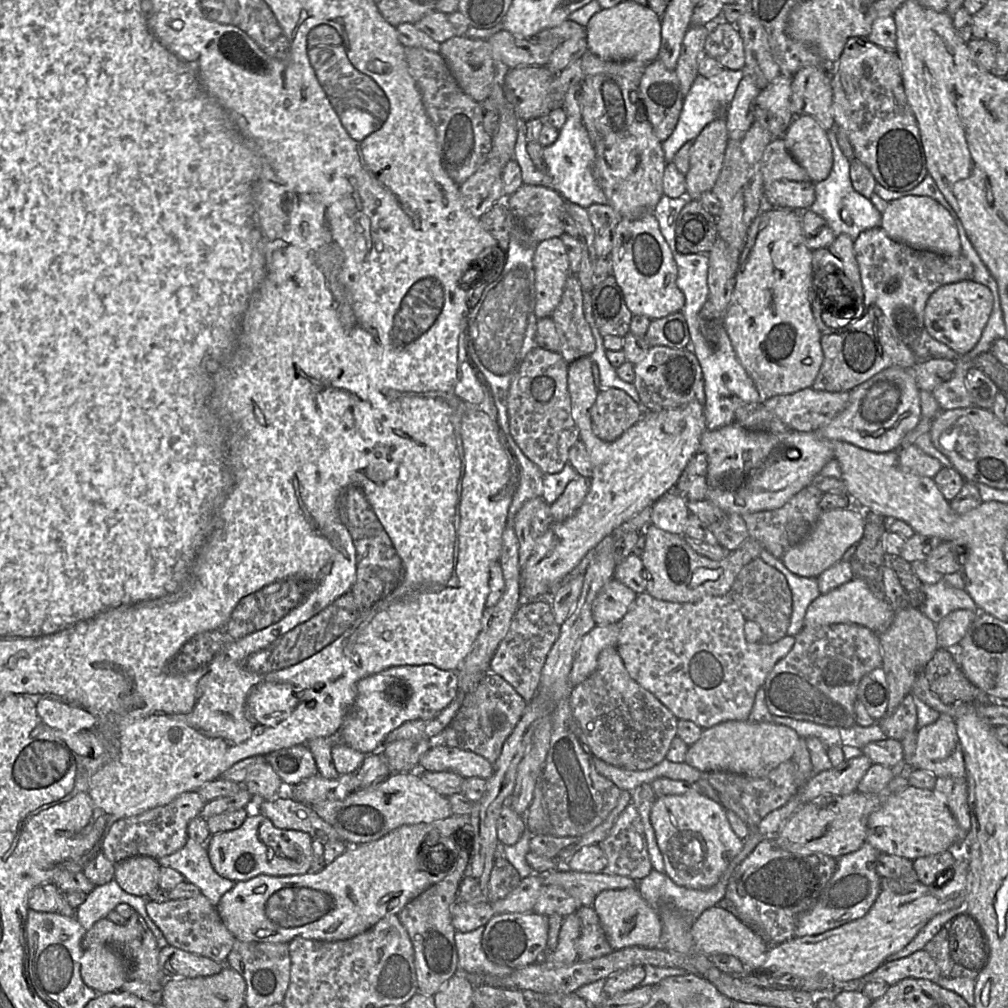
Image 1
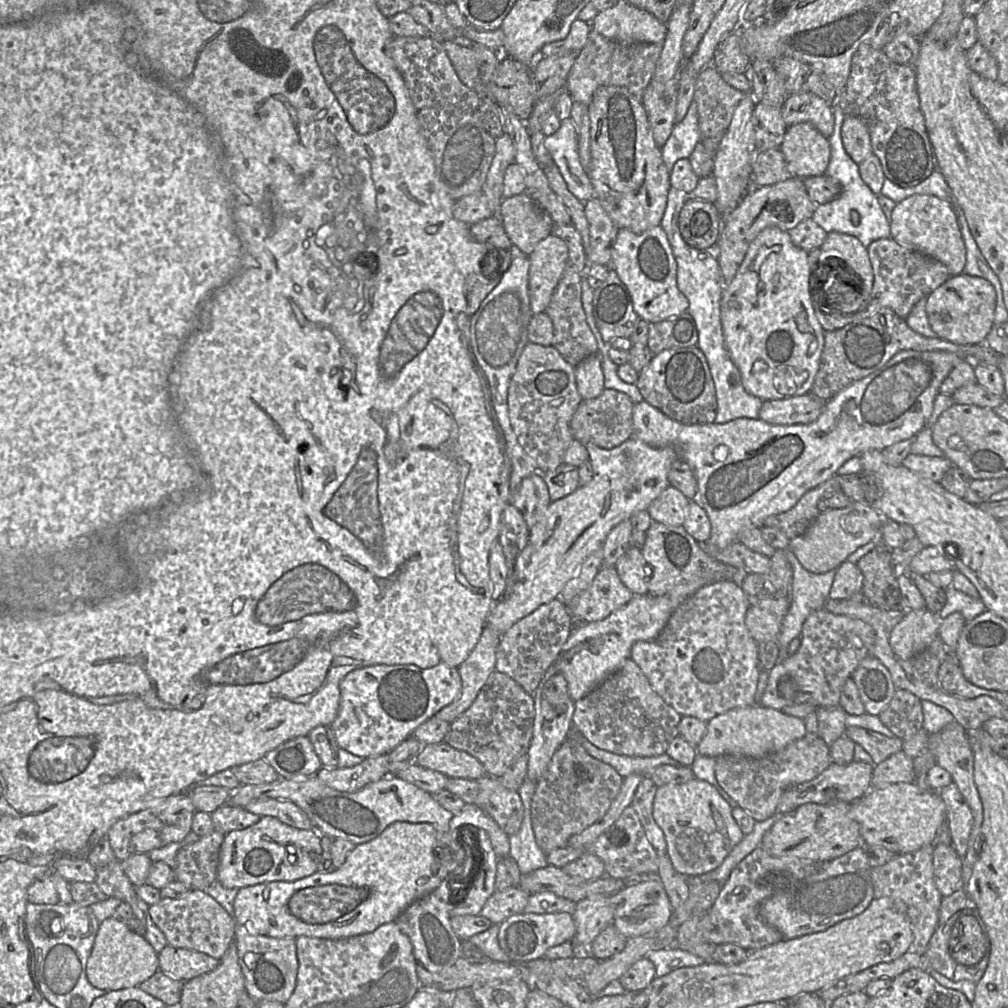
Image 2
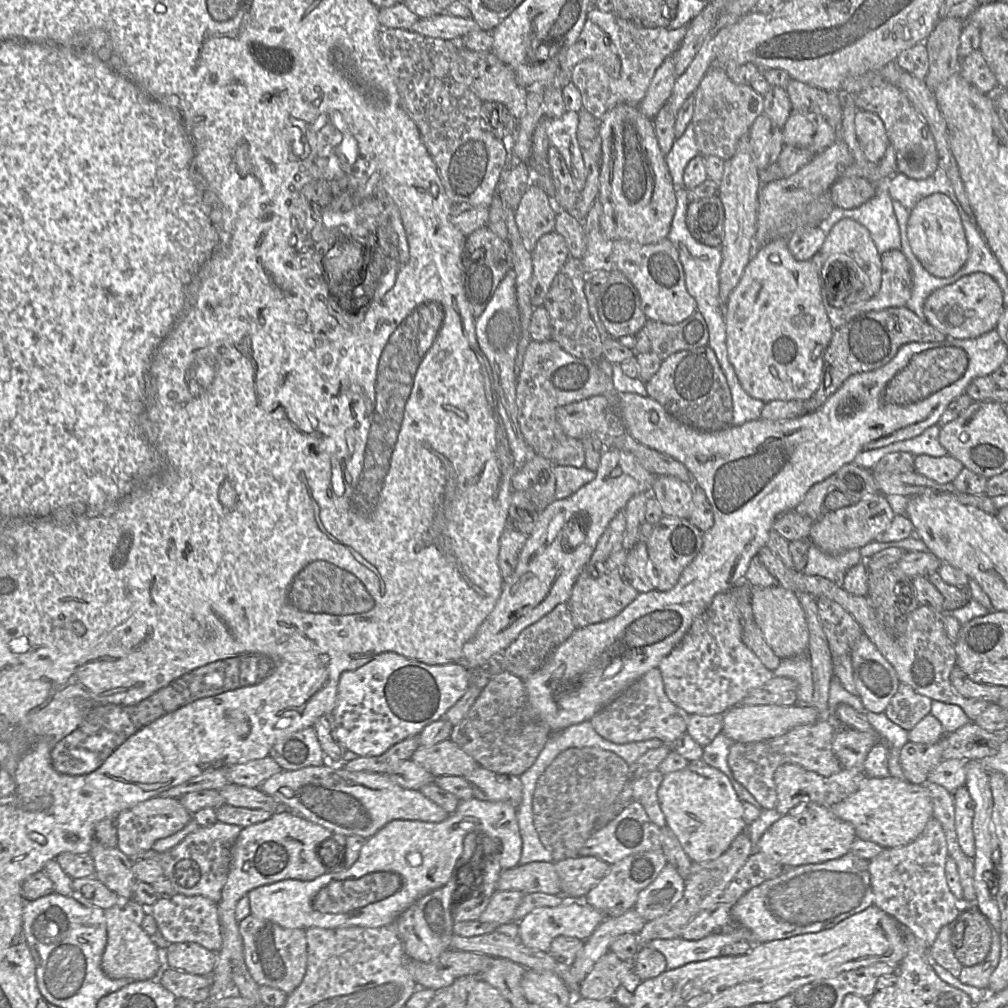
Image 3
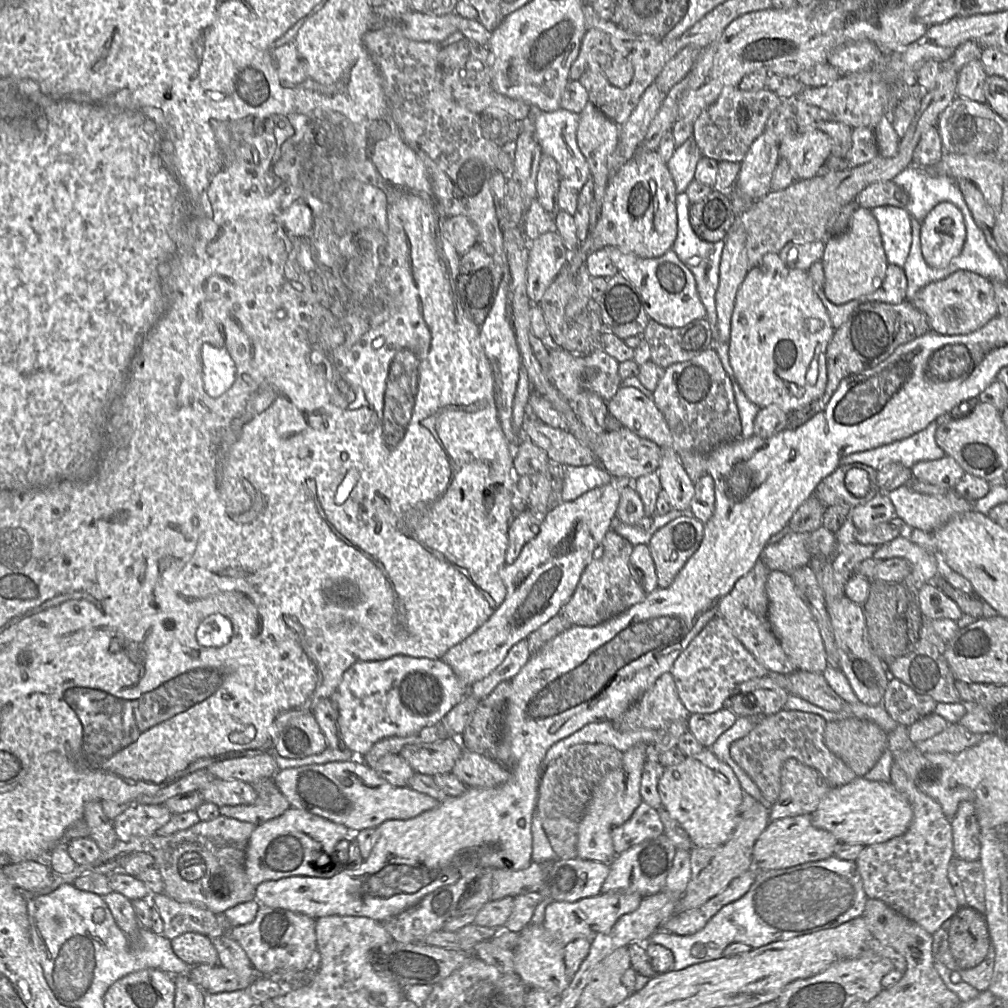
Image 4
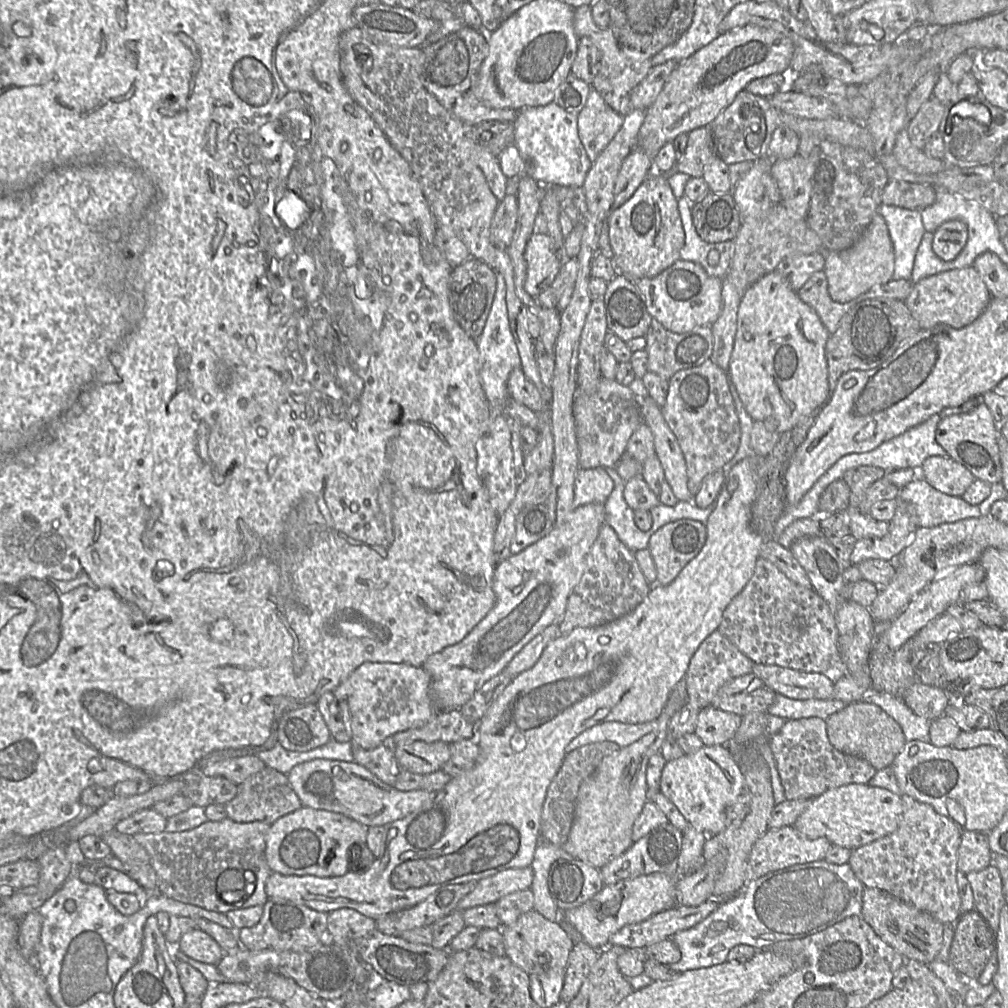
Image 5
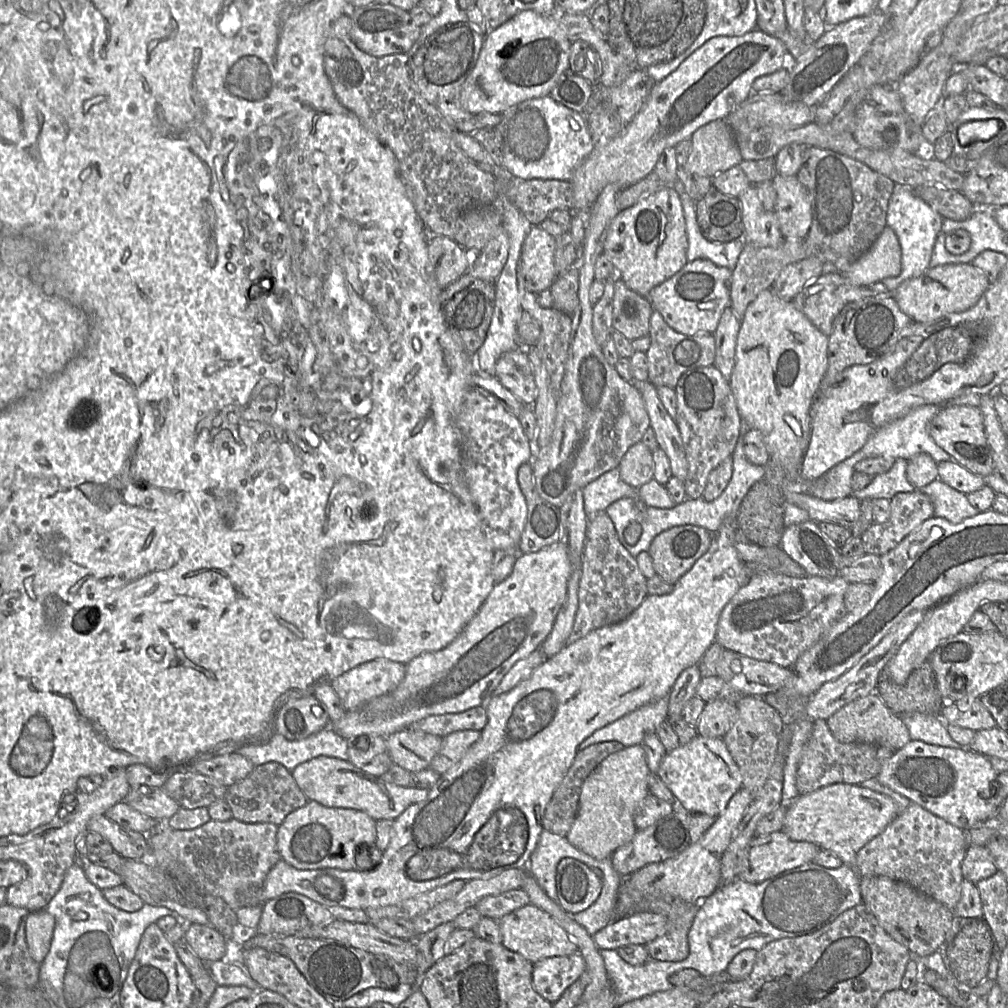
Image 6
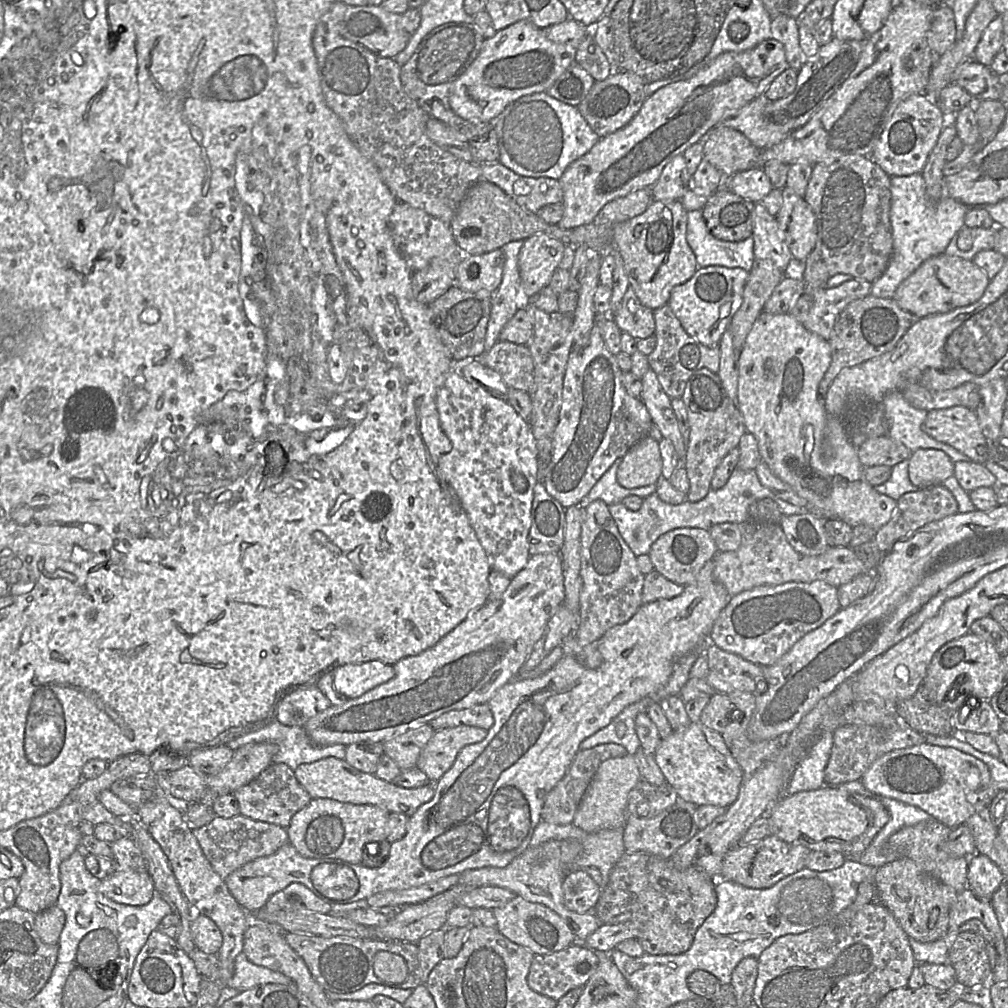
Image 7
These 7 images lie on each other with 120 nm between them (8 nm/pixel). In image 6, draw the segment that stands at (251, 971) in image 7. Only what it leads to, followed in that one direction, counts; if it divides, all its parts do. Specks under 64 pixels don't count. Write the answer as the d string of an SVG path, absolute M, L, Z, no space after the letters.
M229 945L229 951L226 952L220 961L205 963L212 978L219 986L245 986L253 991L261 988L245 970L242 962L243 947Z

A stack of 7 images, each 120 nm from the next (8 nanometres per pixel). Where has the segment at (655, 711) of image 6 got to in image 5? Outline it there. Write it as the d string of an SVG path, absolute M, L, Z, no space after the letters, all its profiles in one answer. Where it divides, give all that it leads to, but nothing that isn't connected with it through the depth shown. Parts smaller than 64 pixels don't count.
M657 719L649 722L629 724L617 721L603 722L594 725L574 739L566 747L566 752L590 743L611 741L617 743L620 748L626 747L652 732L657 727Z

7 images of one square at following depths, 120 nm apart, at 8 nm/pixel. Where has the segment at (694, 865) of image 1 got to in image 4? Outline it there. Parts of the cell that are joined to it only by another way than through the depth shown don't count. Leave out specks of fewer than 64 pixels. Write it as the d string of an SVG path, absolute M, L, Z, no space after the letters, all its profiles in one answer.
M710 749L688 756L677 765L666 767L658 783L658 792L662 806L685 829L693 846L699 848L717 847L730 838L739 821L739 807L745 794L731 767L720 761Z

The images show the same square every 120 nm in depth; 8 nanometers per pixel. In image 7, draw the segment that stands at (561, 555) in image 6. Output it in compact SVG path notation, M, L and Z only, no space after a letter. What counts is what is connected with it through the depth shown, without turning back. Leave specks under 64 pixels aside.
M560 553L532 555L526 566L511 579L501 598L488 600L471 612L465 620L431 648L396 662L393 665L395 676L388 682L369 690L360 697L347 698L342 705L330 705L307 721L304 729L311 741L319 746L383 743L427 724L446 712L487 704L502 686L519 677L524 663L564 599L563 562Z

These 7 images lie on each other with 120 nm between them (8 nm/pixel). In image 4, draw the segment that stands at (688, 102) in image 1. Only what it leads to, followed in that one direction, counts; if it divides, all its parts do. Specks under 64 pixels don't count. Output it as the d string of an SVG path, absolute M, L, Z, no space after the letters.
M693 136L675 148L666 165L674 181L677 194L686 192L689 184L694 180L695 168L701 156Z

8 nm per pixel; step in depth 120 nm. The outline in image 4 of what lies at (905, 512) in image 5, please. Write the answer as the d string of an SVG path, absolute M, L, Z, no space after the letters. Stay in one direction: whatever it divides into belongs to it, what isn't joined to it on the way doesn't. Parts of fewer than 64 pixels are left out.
M855 542L836 552L832 558L832 567L833 578L838 587L844 589L854 568L863 560L873 558L877 547L876 545L864 545Z

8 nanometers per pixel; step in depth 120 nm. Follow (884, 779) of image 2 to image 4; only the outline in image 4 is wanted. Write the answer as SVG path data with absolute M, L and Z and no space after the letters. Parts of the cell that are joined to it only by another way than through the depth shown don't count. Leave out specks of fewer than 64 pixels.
M956 723L949 726L940 734L927 740L915 743L922 753L952 753L957 754L964 749L975 746L986 735L970 732L964 726Z

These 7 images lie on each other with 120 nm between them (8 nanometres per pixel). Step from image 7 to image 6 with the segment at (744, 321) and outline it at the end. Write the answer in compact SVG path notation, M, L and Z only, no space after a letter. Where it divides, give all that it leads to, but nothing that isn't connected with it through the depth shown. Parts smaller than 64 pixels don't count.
M783 239L777 247L757 247L745 243L729 282L730 307L739 321L743 318L749 304L762 291L772 287L776 277L784 267L806 258L805 240Z

